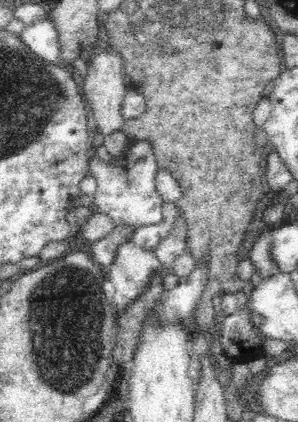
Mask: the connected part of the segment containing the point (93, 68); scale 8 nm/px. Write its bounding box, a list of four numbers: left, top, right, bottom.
[80,48,128,136]

